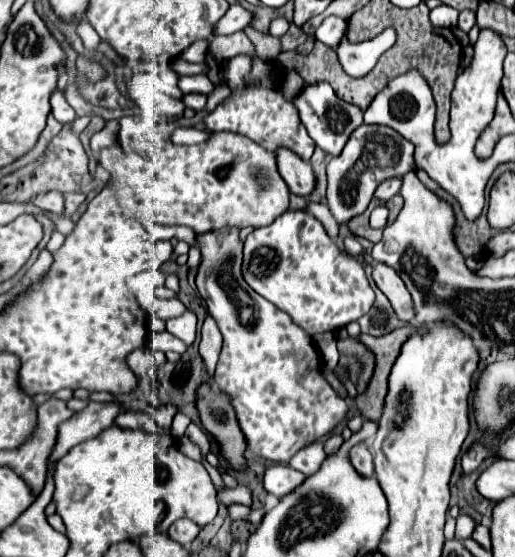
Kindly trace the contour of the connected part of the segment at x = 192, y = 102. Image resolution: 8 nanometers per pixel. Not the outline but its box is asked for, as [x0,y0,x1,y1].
[181,92,207,112]

